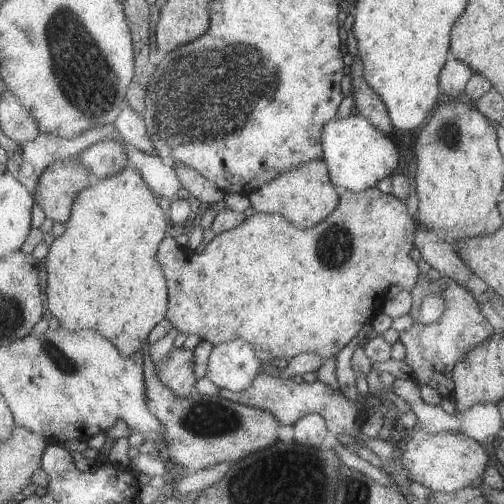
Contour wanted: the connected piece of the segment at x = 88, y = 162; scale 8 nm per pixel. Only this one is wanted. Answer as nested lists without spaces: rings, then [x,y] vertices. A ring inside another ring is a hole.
[[[105,139],[84,150],[80,161],[93,172],[96,180],[118,175],[130,166],[128,152],[123,143]]]

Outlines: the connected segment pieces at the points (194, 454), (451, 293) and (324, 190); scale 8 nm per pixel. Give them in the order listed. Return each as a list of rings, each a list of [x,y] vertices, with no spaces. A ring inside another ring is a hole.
[[[147,354],[144,357],[148,407],[157,418],[160,418],[166,428],[164,438],[168,443],[169,461],[181,464],[189,470],[189,473],[196,473],[219,464],[219,462],[231,461],[234,463],[246,456],[253,455],[254,452],[262,451],[278,441],[277,430],[279,430],[281,422],[272,412],[230,401],[223,398],[216,390],[205,395],[198,390],[193,390],[189,396],[181,399],[172,389],[167,388],[161,382],[156,362],[151,354]]]
[[[421,272],[418,276],[417,286],[412,290],[412,295],[414,305],[409,314],[413,318],[413,323],[409,330],[402,332],[399,336],[407,349],[405,361],[412,368],[415,381],[434,388],[442,398],[453,399],[453,392],[456,387],[454,381],[455,367],[475,347],[479,347],[490,338],[493,338],[496,334],[496,329],[485,318],[485,314],[481,310],[480,300],[473,298],[473,294],[467,287],[460,285],[449,276],[443,276],[433,284],[432,280],[425,273]],[[431,292],[445,300],[445,312],[443,312],[443,316],[437,322],[423,324],[418,318],[422,311],[425,297]]]
[[[324,160],[310,161],[301,167],[283,171],[277,178],[263,184],[249,195],[252,208],[257,213],[284,216],[300,229],[308,229],[321,223],[321,220],[337,210],[342,200],[341,190],[331,180],[330,168]]]

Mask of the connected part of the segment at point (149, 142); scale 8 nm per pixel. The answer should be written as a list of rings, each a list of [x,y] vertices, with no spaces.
[[[130,106],[123,109],[114,125],[125,143],[136,146],[150,155],[157,156],[158,152],[144,117]]]

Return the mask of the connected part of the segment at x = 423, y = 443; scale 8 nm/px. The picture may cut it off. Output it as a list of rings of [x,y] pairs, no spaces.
[[[418,431],[412,437],[399,442],[399,447],[403,451],[400,463],[409,472],[408,476],[411,480],[428,487],[432,492],[452,492],[453,494],[459,492],[461,488],[473,487],[483,481],[491,455],[473,437],[452,431],[439,434]]]

